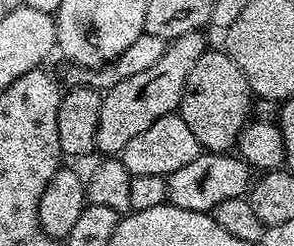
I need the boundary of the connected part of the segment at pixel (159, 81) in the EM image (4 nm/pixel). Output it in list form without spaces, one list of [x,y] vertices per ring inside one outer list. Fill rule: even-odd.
[[[201,30],[189,31],[178,39],[169,40],[164,57],[160,57],[156,65],[144,69],[144,73],[132,73],[132,77],[120,81],[103,94],[100,125],[96,129],[96,148],[99,152],[103,151],[103,156],[121,156],[124,145],[128,145],[132,137],[144,133],[144,129],[148,129],[148,125],[155,121],[160,121],[160,117],[177,112],[178,106],[182,104],[188,73],[192,73],[192,65],[196,65],[196,61],[200,61],[200,57],[208,49],[208,43],[202,34]]]

